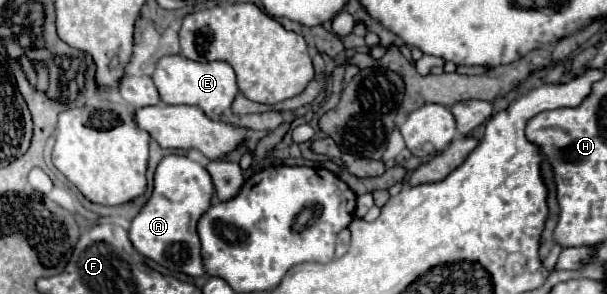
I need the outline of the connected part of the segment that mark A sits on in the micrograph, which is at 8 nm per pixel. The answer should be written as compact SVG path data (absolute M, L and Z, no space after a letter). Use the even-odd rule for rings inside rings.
M185 155L163 157L155 171L153 195L147 201L147 205L139 211L139 215L131 221L129 239L133 247L141 255L167 267L169 271L175 271L177 267L179 271L193 277L205 275L199 249L197 221L211 207L213 191L215 187L209 171L201 167L197 161L191 161ZM175 245L183 245L183 249L175 249Z

